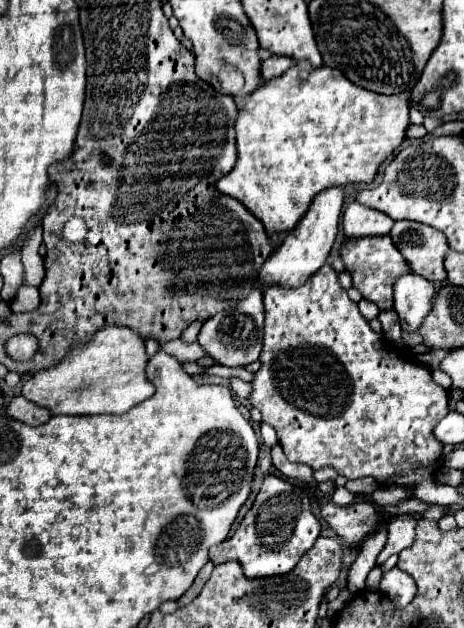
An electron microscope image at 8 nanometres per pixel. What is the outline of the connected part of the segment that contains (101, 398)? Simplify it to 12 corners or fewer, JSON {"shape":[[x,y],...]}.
{"shape":[[103,327],[23,397],[53,415],[125,413],[155,393],[145,345]]}

